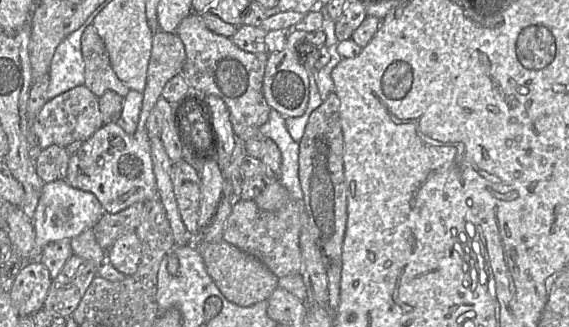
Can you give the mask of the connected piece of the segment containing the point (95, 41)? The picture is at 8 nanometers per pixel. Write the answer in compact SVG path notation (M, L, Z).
M93 25L88 26L81 37L81 51L84 60L84 84L96 97L106 91L113 91L125 97L130 89L113 71L110 59L101 37Z

